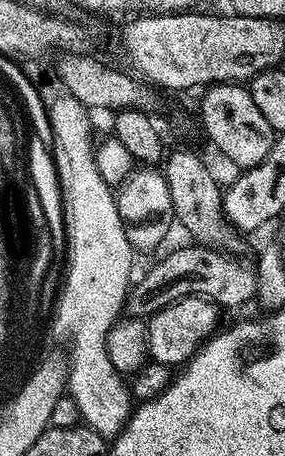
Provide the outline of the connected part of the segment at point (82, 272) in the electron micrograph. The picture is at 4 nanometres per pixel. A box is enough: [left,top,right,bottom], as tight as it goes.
[49,96,136,440]

